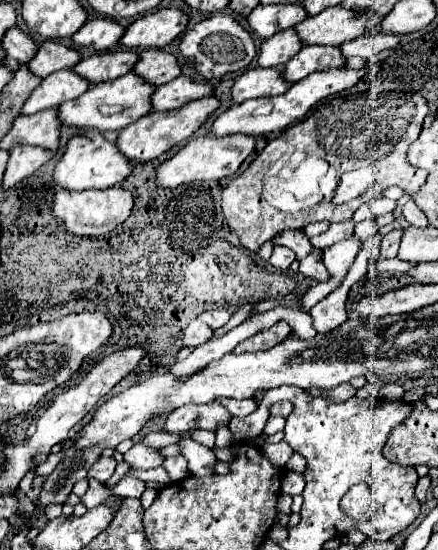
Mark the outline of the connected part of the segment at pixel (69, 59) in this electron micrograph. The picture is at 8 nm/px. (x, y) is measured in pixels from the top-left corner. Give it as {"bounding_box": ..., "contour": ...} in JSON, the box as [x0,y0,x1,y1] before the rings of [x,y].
{"bounding_box":[28,41,80,77],"contour":[[[44,41],[34,55],[34,59],[28,63],[30,71],[40,77],[48,77],[54,71],[70,69],[80,61],[80,53],[54,41]]]}

